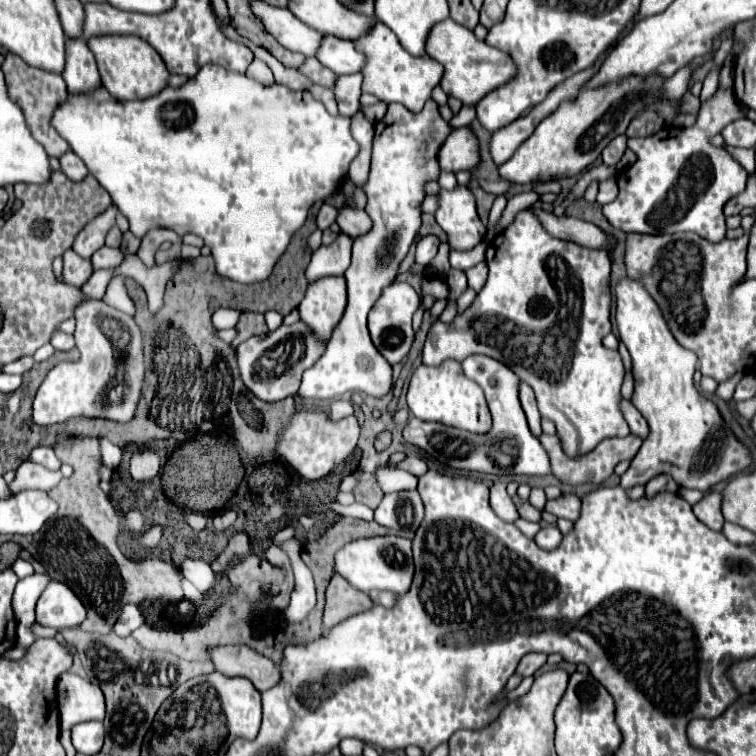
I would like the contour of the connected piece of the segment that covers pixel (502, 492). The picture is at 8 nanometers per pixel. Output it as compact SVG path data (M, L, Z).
M496 482L490 488L490 506L496 512L496 516L500 516L506 522L514 522L518 518L516 506L512 502L512 498L506 494L506 484L504 482Z

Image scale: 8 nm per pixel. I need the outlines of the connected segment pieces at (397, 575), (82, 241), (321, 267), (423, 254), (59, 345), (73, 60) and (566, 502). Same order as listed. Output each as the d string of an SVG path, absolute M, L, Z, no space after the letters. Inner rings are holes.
M374 536L374 538L360 538L352 540L336 552L336 572L344 576L354 588L358 590L390 590L394 594L408 592L414 574L412 562L412 548L410 540L402 536ZM382 552L392 552L392 566L386 562Z
M112 204L108 210L104 210L102 214L96 216L96 220L88 222L86 228L80 230L80 234L74 240L74 250L84 256L90 258L100 246L104 246L104 238L108 234L108 230L116 224L116 212L118 208Z
M340 234L330 246L320 246L306 268L308 282L318 280L322 276L340 276L346 272L350 264L350 248L352 238L348 234Z
M432 234L424 236L424 238L416 244L416 262L418 262L420 266L428 266L430 260L432 260L432 258L436 256L436 252L438 252L438 244L440 244L438 236L432 236Z
M56 330L56 332L52 334L50 344L52 344L56 350L70 350L70 348L74 348L74 336L64 334L62 330Z
M66 38L66 64L62 70L62 78L68 92L72 94L88 92L102 84L92 52L86 44L80 44L80 40Z
M562 494L556 500L548 500L546 510L558 518L566 518L574 522L580 516L580 498L576 494Z

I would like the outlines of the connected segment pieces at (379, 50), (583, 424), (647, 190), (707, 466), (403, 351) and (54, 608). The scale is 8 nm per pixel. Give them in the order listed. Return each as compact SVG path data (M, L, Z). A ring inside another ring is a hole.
M374 22L374 26L364 32L360 38L354 40L356 50L362 52L366 56L366 62L362 66L362 92L368 92L372 96L376 96L378 100L384 102L400 102L404 104L410 112L420 112L420 108L424 108L424 102L430 98L432 88L440 84L442 78L442 64L436 62L430 56L412 56L408 54L402 44L396 40L396 36L388 30L388 26L384 26L382 22Z
M518 212L516 220L488 244L486 264L490 268L484 288L476 300L452 322L436 320L426 336L424 364L436 366L448 358L462 362L470 354L488 354L504 362L512 372L532 386L542 418L556 424L566 456L582 456L604 438L628 436L630 428L618 408L624 378L622 358L616 350L602 348L602 338L612 332L610 322L610 258L604 250L584 248L544 232L532 212Z
M718 88L712 98L700 108L698 120L692 128L682 126L664 126L660 132L646 138L628 138L628 148L636 152L638 160L618 176L618 196L614 202L604 204L606 220L622 232L640 232L640 234L674 234L674 232L696 232L708 242L720 242L726 236L726 224L722 208L724 204L738 196L746 186L748 172L724 150L710 144L710 136L718 134L726 124L742 118L744 110L736 100L732 88Z
M624 278L616 286L616 324L618 334L632 356L632 404L650 426L642 448L630 462L630 468L620 477L620 486L626 490L636 484L646 484L658 474L668 474L682 488L706 492L750 468L750 450L734 436L718 406L704 398L692 382L696 354L676 342L660 316L660 308L656 308L656 302L648 296L642 284Z
M394 282L390 284L380 300L374 304L374 308L370 310L368 316L368 330L372 336L374 346L378 348L378 352L390 362L390 364L398 364L400 360L406 358L412 342L414 342L414 330L412 330L412 314L418 310L420 306L420 296L418 292L406 284L406 282Z
M50 582L48 588L42 592L42 596L38 598L36 604L36 622L40 622L42 626L52 626L56 630L60 628L72 628L82 624L86 618L86 606L80 604L80 598L62 582Z

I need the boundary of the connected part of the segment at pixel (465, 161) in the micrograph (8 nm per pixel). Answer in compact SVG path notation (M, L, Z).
M464 126L454 130L448 140L442 144L440 154L440 168L446 172L472 172L480 164L480 142L472 128Z

